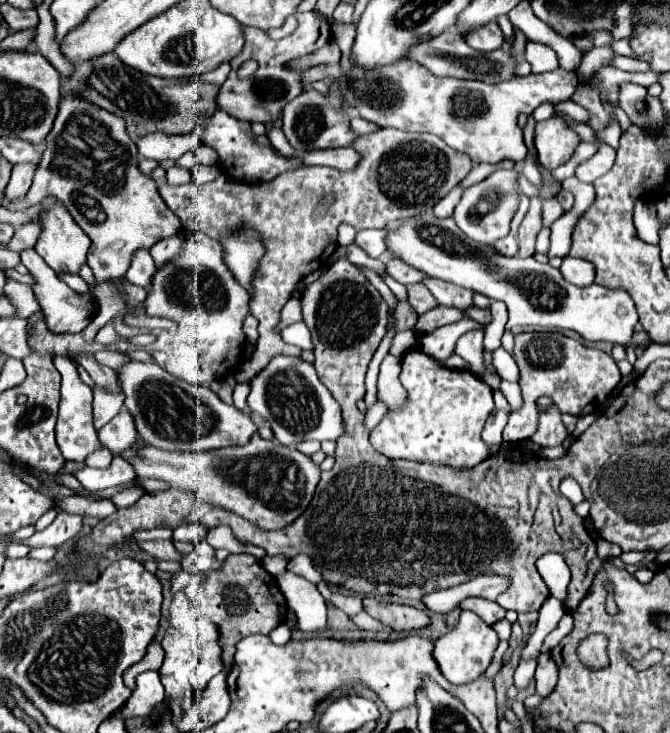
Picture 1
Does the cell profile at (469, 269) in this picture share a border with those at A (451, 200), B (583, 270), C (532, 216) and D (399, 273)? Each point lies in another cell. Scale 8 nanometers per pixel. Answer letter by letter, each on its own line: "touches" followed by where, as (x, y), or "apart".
A: touches (443, 217)
B: touches (573, 283)
C: touches (524, 256)
D: touches (413, 266)

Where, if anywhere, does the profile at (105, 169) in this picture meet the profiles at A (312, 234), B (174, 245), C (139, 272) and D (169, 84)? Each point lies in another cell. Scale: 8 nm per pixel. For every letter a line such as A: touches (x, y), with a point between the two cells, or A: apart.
A: touches (170, 209)
B: touches (166, 237)
C: touches (134, 254)
D: touches (104, 110)

